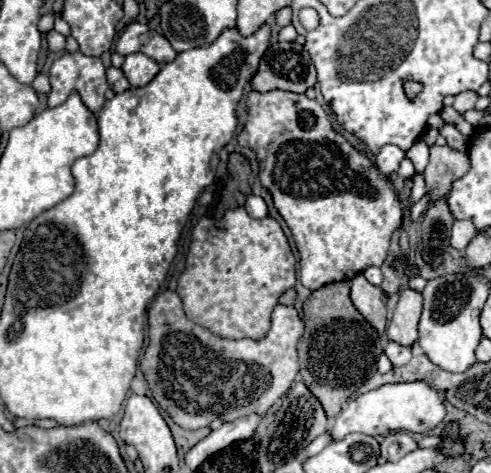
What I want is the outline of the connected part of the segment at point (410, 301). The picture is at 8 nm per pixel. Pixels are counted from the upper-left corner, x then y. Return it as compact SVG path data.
M406 289L402 291L394 317L386 329L386 335L390 341L400 343L400 345L414 345L418 341L418 321L420 321L420 313L422 313L422 295Z

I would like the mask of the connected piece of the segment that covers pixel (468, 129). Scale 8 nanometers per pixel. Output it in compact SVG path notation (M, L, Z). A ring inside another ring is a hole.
M442 107L442 111L440 111L440 117L446 121L446 123L450 123L450 125L454 125L462 135L466 135L466 137L470 137L472 135L472 131L474 131L474 127L454 109L454 107Z

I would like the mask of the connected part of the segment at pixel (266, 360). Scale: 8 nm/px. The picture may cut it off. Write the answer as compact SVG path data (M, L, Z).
M166 289L160 293L148 309L148 349L140 359L140 369L150 385L150 391L158 405L184 429L208 427L214 419L234 421L252 413L266 415L266 411L290 389L299 374L299 360L296 355L298 339L304 333L304 321L296 307L276 305L272 311L272 325L262 339L224 339L212 331L192 323L182 309L182 301L176 291Z

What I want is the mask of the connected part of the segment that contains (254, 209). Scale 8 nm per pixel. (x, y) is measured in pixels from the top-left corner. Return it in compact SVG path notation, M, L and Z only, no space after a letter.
M250 195L250 197L246 199L246 211L248 211L248 215L252 215L252 217L256 217L256 219L268 215L268 207L266 207L264 199L260 199L260 197L256 197L256 195Z

